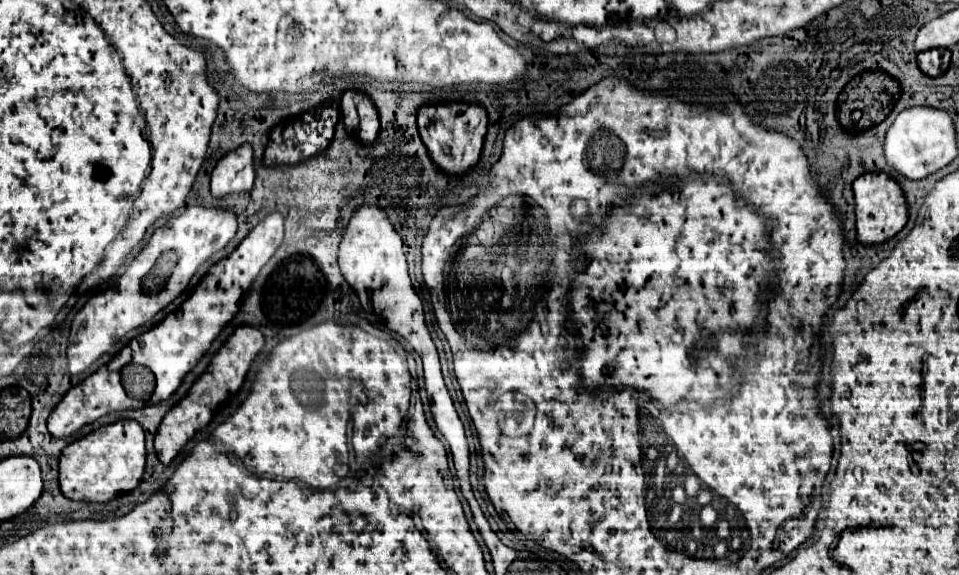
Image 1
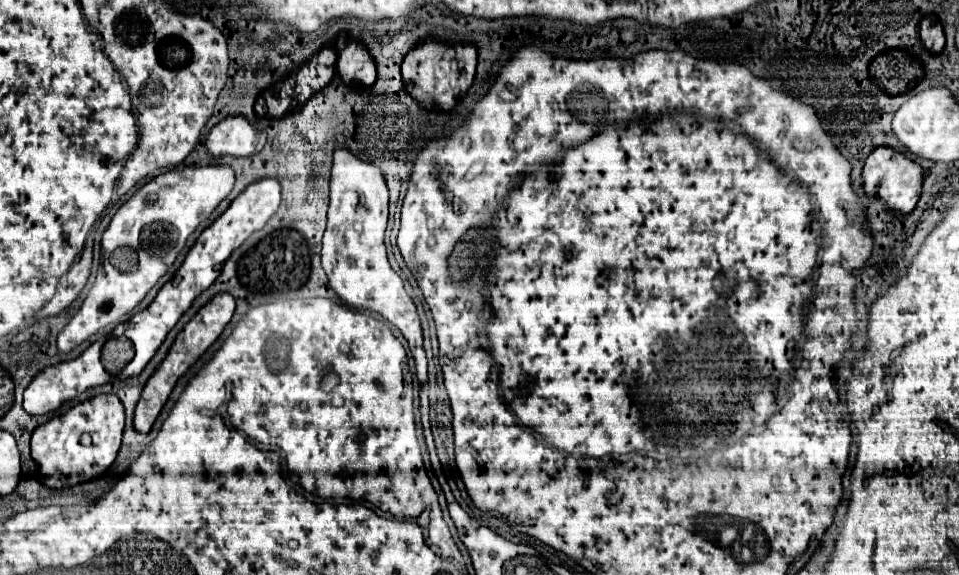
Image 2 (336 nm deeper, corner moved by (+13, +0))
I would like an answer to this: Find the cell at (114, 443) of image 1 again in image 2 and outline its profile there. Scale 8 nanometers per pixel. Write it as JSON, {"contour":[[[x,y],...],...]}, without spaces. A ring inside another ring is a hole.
{"contour":[[[115,394],[93,396],[65,414],[39,424],[31,436],[31,458],[37,462],[41,484],[49,488],[67,488],[103,476],[121,448],[123,424],[123,404]]]}

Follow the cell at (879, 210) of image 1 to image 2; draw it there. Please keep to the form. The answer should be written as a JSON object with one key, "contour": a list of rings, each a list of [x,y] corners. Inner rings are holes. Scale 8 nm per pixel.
{"contour":[[[879,146],[875,148],[863,168],[863,180],[865,180],[865,192],[867,196],[877,196],[881,198],[891,210],[901,212],[901,214],[909,214],[909,210],[913,210],[913,206],[917,204],[919,196],[921,196],[921,186],[923,186],[923,168],[909,160],[907,156],[899,154],[897,150],[889,150],[889,146]]]}

